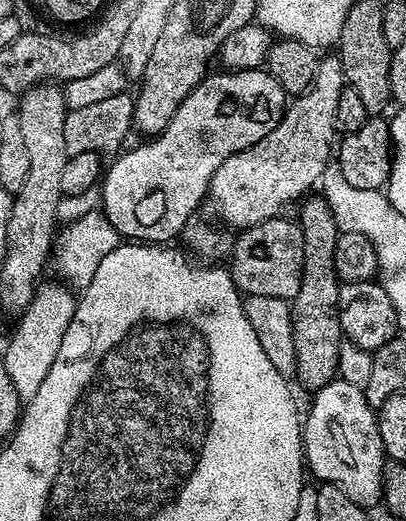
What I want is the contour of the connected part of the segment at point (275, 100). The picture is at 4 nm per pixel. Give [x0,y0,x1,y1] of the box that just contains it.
[99,69,287,244]

